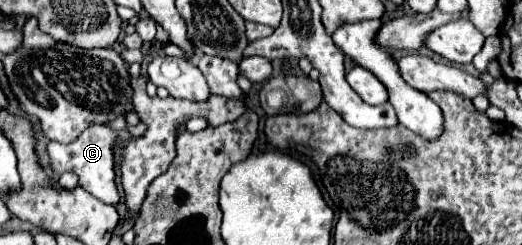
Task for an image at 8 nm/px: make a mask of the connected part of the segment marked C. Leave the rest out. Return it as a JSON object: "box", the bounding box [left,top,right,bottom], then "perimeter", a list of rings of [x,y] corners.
{"box":[47,125,119,205],"perimeter":[[[91,125],[87,127],[73,143],[59,143],[59,141],[49,141],[47,145],[47,155],[49,155],[49,165],[51,171],[57,175],[63,175],[67,171],[75,173],[79,177],[79,185],[89,191],[93,197],[101,199],[103,203],[117,205],[119,203],[119,191],[115,185],[115,161],[113,161],[113,145],[117,143],[119,135],[115,129],[107,125]]]}

